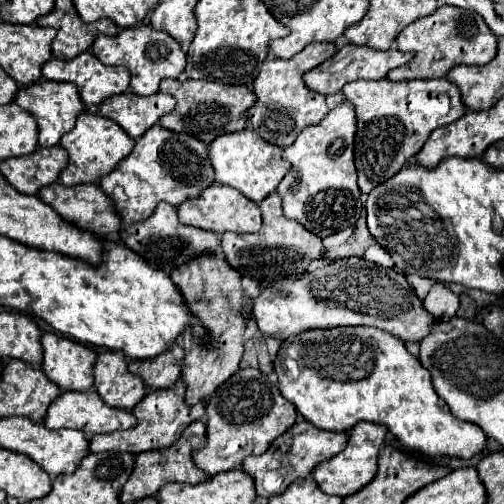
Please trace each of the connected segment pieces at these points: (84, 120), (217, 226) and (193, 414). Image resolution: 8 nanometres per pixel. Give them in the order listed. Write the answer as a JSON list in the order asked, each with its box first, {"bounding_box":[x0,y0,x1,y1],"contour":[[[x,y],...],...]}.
[{"bounding_box":[59,110,135,186],"contour":[[[83,110],[77,116],[75,128],[69,130],[67,134],[63,134],[59,144],[69,154],[69,162],[63,170],[63,174],[59,174],[59,180],[65,186],[75,186],[75,184],[85,184],[85,182],[97,182],[101,176],[109,174],[113,170],[113,166],[121,158],[125,158],[129,154],[129,150],[133,150],[135,140],[127,138],[127,134],[123,134],[123,130],[109,118],[93,114],[91,110]]]},{"bounding_box":[179,184,261,234],"contour":[[[211,184],[205,190],[201,190],[201,194],[197,198],[189,198],[185,200],[179,208],[179,222],[187,224],[187,226],[195,226],[195,228],[203,228],[203,230],[211,230],[215,234],[223,234],[223,232],[257,232],[261,228],[261,210],[255,202],[243,198],[243,194],[239,194],[239,190],[231,188],[231,186],[219,186],[219,184]]]},{"bounding_box":[89,382,205,454],"contour":[[[175,382],[173,388],[167,390],[155,390],[149,392],[133,410],[131,414],[137,418],[137,424],[129,430],[119,430],[119,432],[111,432],[111,434],[95,434],[89,440],[89,450],[91,452],[105,452],[105,450],[115,450],[115,452],[131,452],[131,454],[139,454],[139,452],[147,452],[147,450],[155,450],[155,448],[163,448],[163,446],[171,446],[171,442],[175,442],[175,438],[179,438],[179,434],[185,430],[187,424],[199,420],[205,412],[203,404],[195,404],[195,406],[187,406],[185,404],[185,386],[181,382]]]}]

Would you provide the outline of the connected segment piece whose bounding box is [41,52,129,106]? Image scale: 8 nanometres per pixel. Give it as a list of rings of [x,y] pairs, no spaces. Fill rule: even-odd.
[[[83,52],[83,54],[75,56],[73,60],[55,60],[55,58],[51,58],[49,62],[45,62],[41,66],[41,74],[47,80],[73,82],[77,86],[79,96],[81,96],[81,102],[85,106],[97,106],[105,98],[109,98],[113,94],[119,94],[119,92],[125,92],[129,88],[127,68],[123,68],[123,66],[105,66],[91,52]]]

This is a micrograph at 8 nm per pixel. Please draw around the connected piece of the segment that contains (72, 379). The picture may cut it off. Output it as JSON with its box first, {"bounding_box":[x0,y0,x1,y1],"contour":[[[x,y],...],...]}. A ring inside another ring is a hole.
{"bounding_box":[41,332,97,390],"contour":[[[45,332],[41,338],[43,346],[43,372],[51,382],[65,390],[89,390],[93,386],[91,366],[97,354],[71,338],[55,332]]]}

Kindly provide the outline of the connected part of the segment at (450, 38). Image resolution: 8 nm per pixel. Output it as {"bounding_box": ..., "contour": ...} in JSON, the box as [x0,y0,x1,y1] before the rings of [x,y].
{"bounding_box":[387,4,497,82],"contour":[[[443,4],[433,14],[419,18],[407,28],[403,28],[395,38],[395,48],[401,52],[413,52],[415,56],[407,64],[391,70],[387,74],[387,80],[393,82],[429,80],[429,78],[445,78],[445,74],[459,64],[491,62],[497,54],[497,36],[473,10],[459,10],[457,6]]]}

